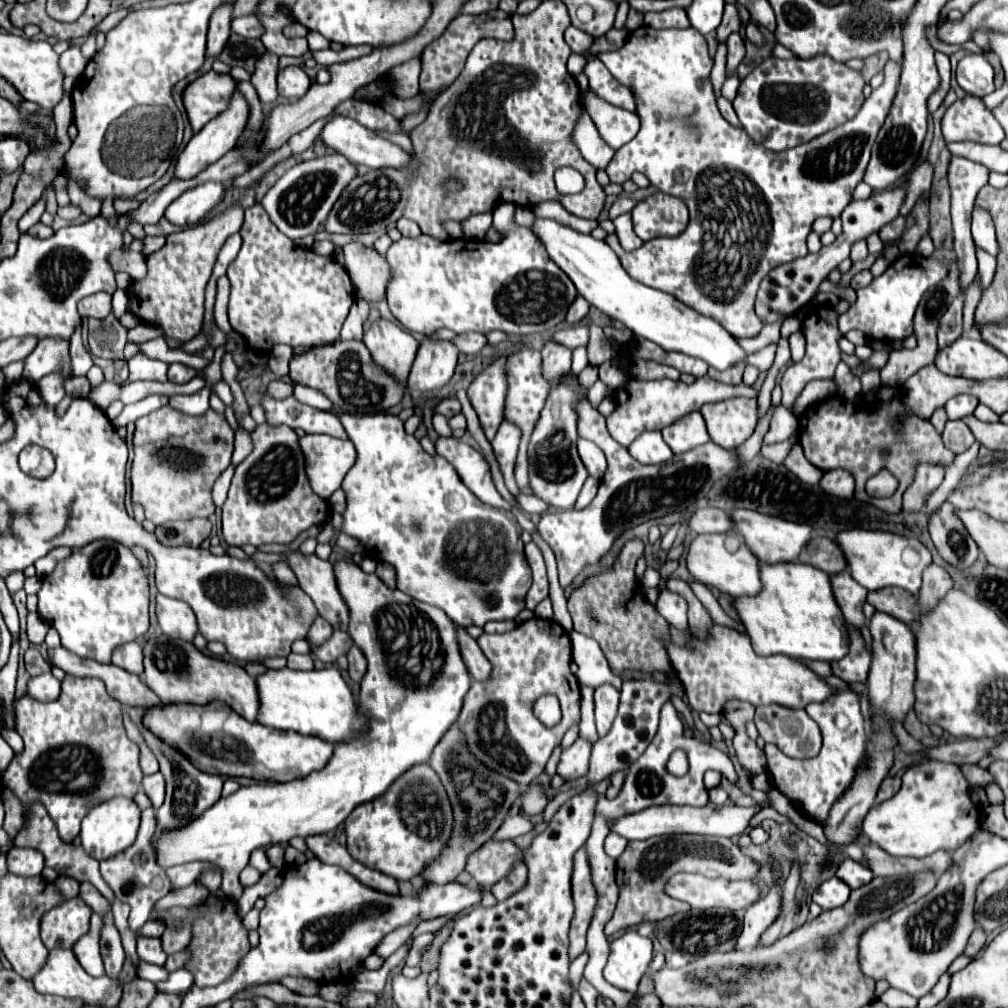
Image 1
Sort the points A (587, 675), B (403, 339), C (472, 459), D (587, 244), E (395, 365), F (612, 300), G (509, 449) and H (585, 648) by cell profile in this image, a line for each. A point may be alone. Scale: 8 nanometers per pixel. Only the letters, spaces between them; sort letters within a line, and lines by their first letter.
A H
B E
C
D F
G

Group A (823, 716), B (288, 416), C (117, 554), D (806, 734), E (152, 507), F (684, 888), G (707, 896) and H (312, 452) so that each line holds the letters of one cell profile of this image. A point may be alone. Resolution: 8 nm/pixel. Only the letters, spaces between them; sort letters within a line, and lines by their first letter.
A
B
C
D
E
F G
H

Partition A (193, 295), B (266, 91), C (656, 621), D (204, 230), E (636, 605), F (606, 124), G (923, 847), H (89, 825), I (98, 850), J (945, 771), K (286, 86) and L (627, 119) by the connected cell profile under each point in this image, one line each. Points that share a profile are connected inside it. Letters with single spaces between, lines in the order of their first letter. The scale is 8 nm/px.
A D
B
C E
F L
G J
H I
K

